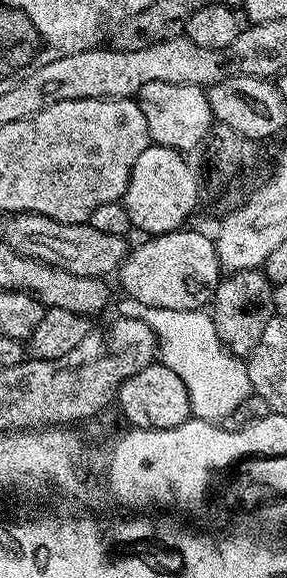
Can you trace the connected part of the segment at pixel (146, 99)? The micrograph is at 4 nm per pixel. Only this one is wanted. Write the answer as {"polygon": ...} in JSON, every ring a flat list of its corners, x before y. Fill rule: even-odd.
{"polygon":[[145,83,137,94,141,107,141,115,145,115,145,127,149,127,149,135,154,144,170,149,178,149,187,155,205,139,211,130,213,118,207,89,201,85,182,85,181,83]]}

